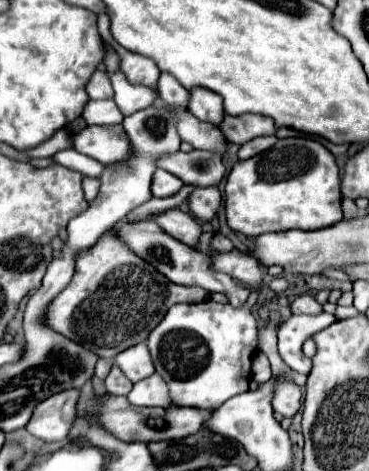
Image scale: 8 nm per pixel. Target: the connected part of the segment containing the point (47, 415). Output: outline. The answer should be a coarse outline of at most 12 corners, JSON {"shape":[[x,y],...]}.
{"shape":[[80,392],[46,398],[26,430],[46,442],[74,426]]}

